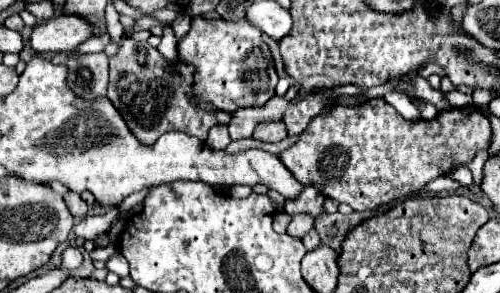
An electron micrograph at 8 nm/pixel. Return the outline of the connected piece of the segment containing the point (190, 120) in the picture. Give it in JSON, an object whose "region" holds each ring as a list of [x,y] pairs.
{"region":[[[125,38],[119,46],[119,52],[109,58],[107,98],[143,144],[153,144],[163,132],[169,130],[179,130],[205,140],[209,128],[217,124],[213,116],[217,108],[213,104],[195,98],[197,108],[193,108],[187,100],[193,84],[193,68],[181,62],[175,66],[177,70],[171,70],[169,62],[149,42],[137,42],[133,38]]]}

